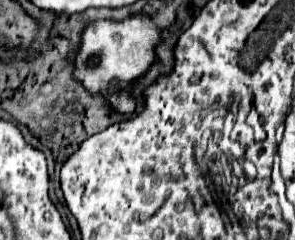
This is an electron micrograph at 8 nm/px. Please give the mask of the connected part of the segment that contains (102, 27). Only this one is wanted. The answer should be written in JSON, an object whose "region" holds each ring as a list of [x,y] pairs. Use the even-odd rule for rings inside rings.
{"region":[[[134,16],[128,18],[124,22],[112,22],[112,20],[96,20],[92,24],[86,26],[84,36],[82,36],[82,50],[76,58],[76,72],[74,76],[92,92],[92,94],[106,94],[108,102],[114,110],[118,112],[134,112],[136,102],[128,96],[126,90],[116,90],[116,88],[126,88],[126,84],[130,84],[132,80],[136,80],[138,76],[142,76],[148,66],[154,60],[154,52],[152,48],[160,42],[160,30],[156,30],[152,26],[152,22],[144,16]],[[98,54],[100,56],[100,64],[98,68],[88,68],[86,60],[88,56]]]}

